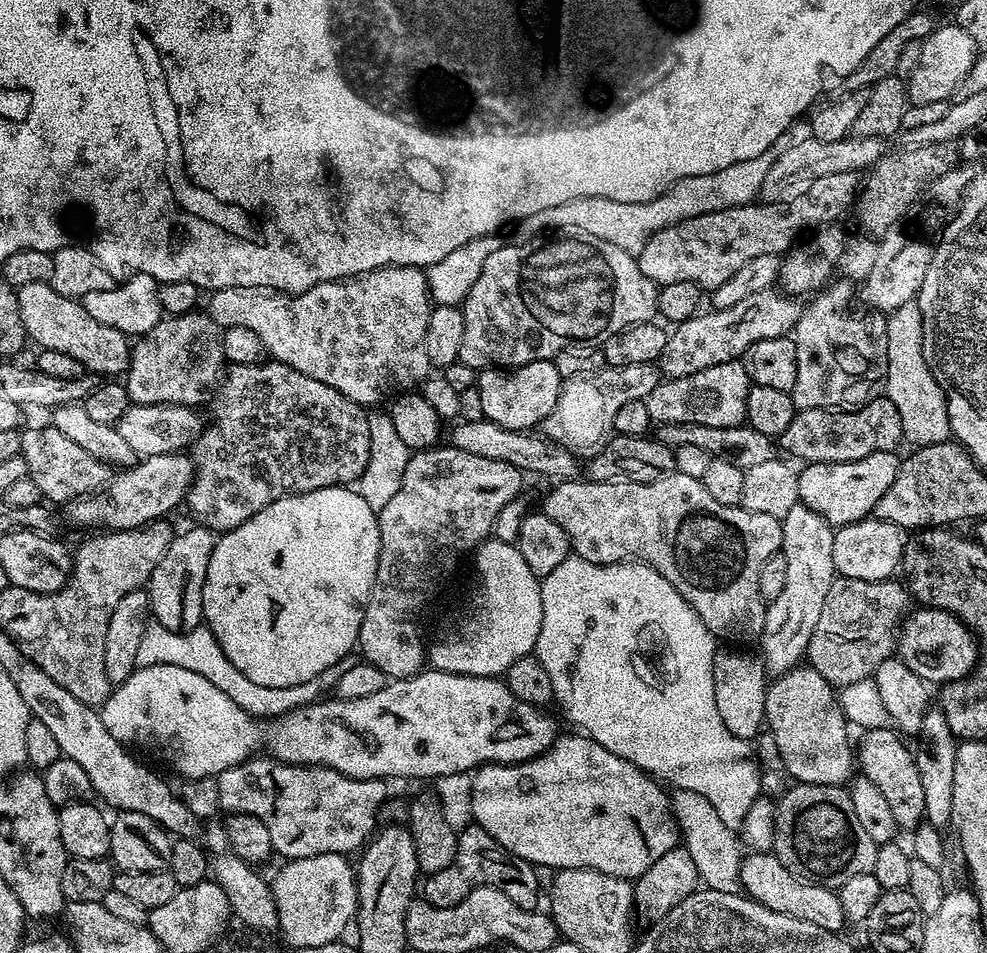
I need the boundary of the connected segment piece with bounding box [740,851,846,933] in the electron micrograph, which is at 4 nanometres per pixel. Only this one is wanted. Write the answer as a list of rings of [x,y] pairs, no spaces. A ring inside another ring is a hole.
[[[757,852],[745,855],[740,866],[740,886],[748,899],[757,900],[762,906],[774,910],[778,914],[790,914],[790,918],[802,918],[802,922],[812,922],[814,926],[822,926],[822,930],[834,933],[845,927],[842,914],[842,902],[833,889],[824,884],[815,884],[813,880],[802,880],[795,876],[772,852]]]

